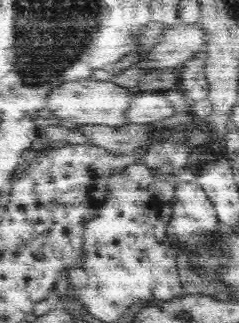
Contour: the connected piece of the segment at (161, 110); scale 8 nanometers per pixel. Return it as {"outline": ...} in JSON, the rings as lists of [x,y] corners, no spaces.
{"outline":[[[165,91],[140,92],[135,95],[133,101],[129,104],[124,116],[129,124],[154,124],[160,122],[166,117],[171,117],[177,112],[177,107],[174,107],[166,98]]]}

